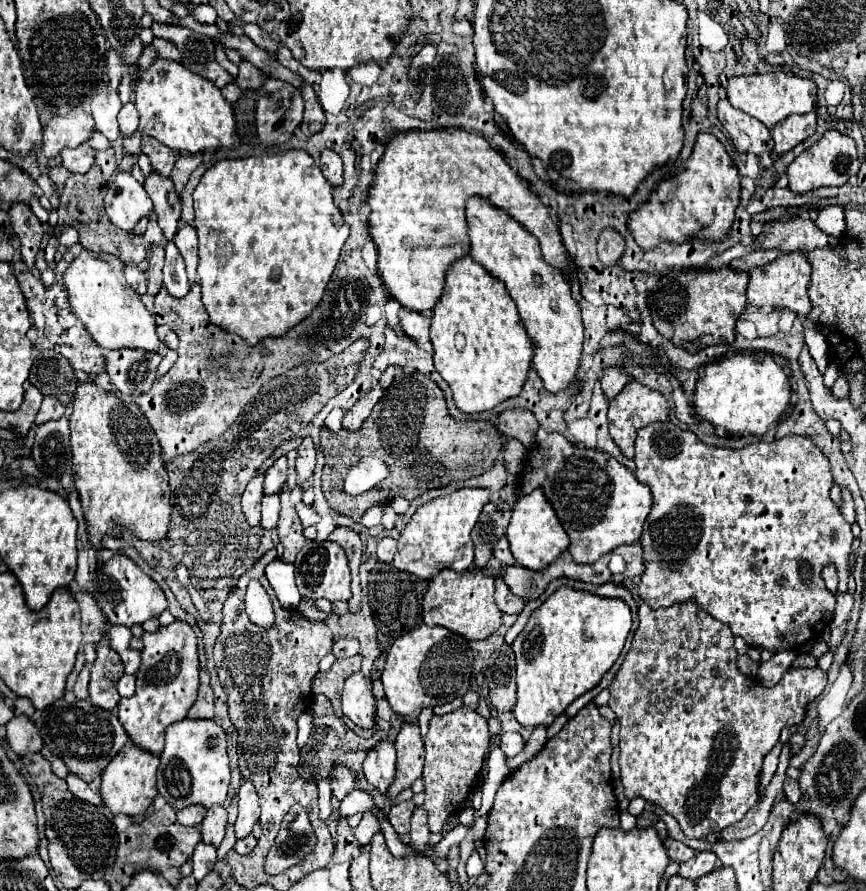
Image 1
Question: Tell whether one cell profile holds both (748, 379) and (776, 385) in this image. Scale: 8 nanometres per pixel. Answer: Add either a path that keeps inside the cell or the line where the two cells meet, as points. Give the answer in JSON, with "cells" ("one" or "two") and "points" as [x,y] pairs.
{"cells":"one","points":[[762,381]]}

